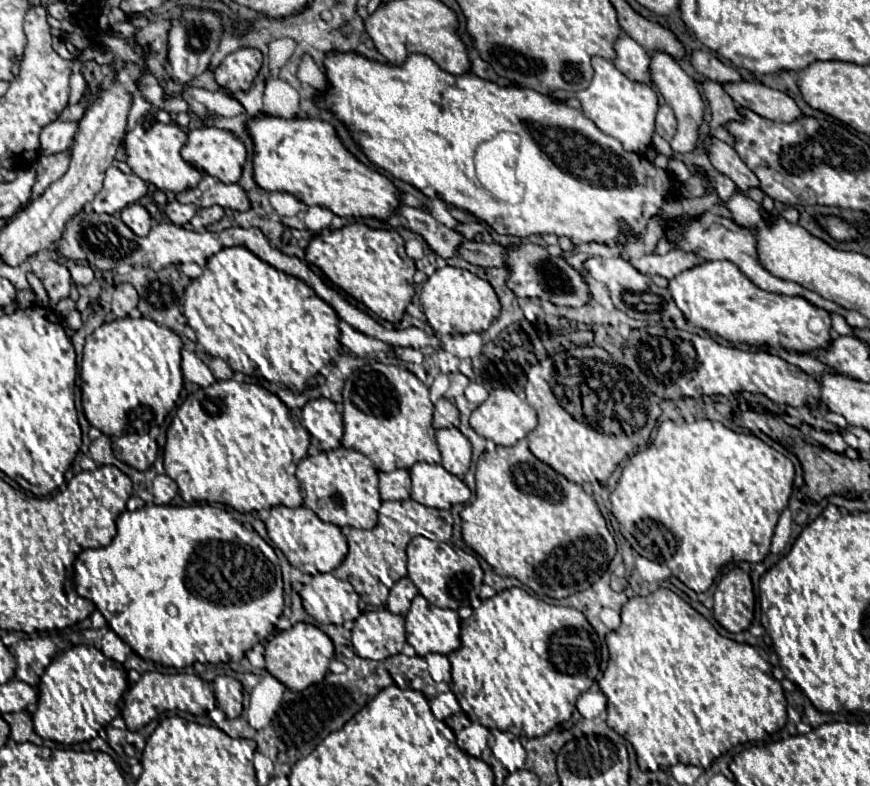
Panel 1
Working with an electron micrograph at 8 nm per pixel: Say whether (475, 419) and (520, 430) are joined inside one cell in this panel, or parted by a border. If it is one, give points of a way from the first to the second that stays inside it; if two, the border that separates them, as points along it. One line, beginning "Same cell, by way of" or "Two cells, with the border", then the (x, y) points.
Same cell, by way of (494, 422), (504, 420)

